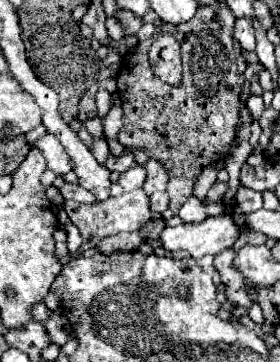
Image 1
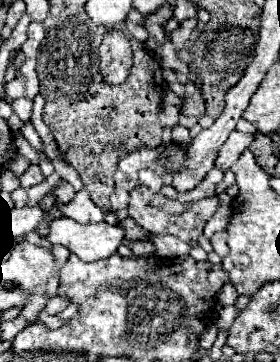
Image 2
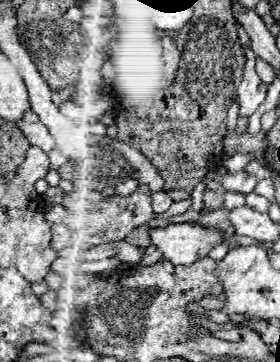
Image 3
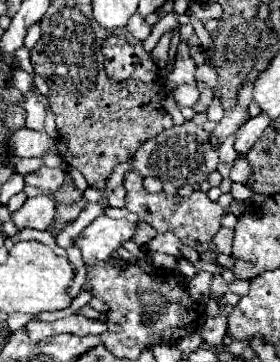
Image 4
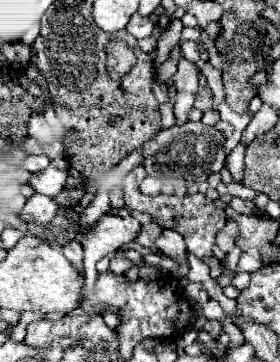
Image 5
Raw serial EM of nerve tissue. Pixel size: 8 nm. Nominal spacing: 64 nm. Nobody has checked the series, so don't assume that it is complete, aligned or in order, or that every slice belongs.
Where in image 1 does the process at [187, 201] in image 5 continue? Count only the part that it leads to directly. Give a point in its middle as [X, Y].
[130, 211]

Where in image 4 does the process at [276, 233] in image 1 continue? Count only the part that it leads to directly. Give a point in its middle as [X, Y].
[39, 212]

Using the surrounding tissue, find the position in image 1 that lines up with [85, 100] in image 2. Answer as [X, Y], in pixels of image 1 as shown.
[194, 100]

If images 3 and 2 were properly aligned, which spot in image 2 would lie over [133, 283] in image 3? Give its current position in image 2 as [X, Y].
[146, 278]

